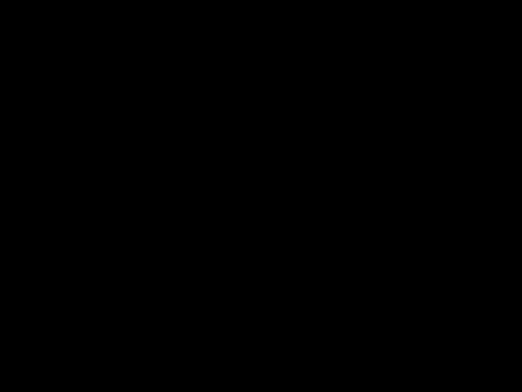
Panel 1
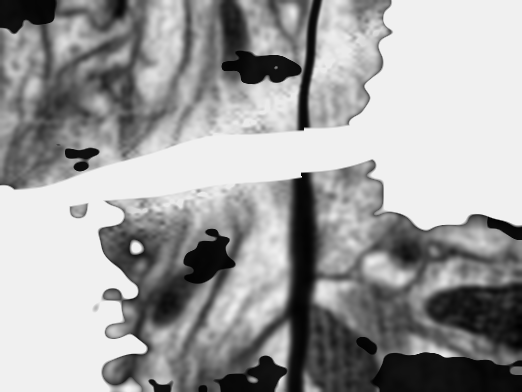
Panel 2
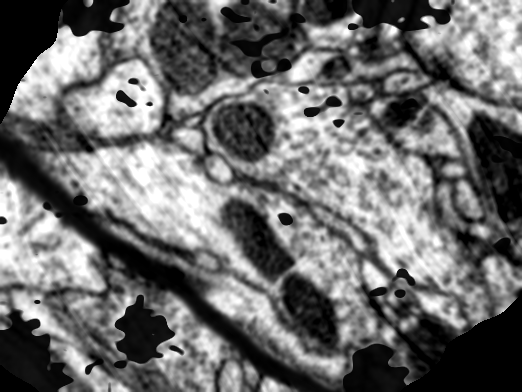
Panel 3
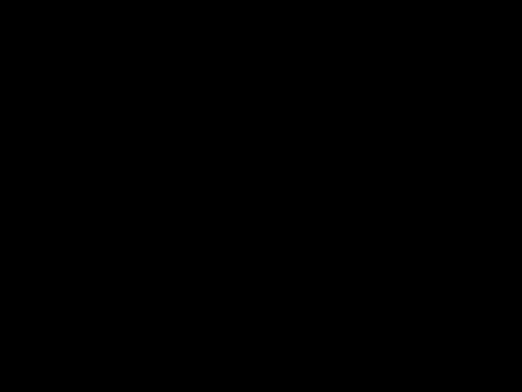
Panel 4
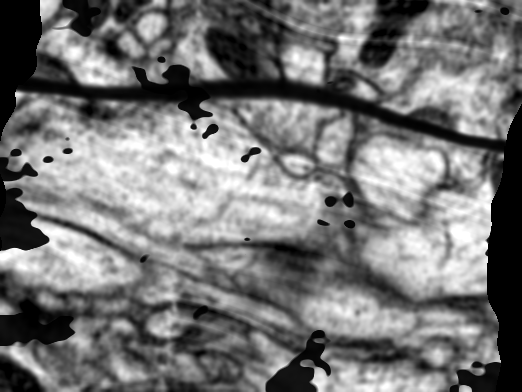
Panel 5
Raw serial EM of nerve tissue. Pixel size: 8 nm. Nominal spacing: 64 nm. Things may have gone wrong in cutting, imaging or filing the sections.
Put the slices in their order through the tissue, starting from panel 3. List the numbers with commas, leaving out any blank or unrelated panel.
3, 2, 5

